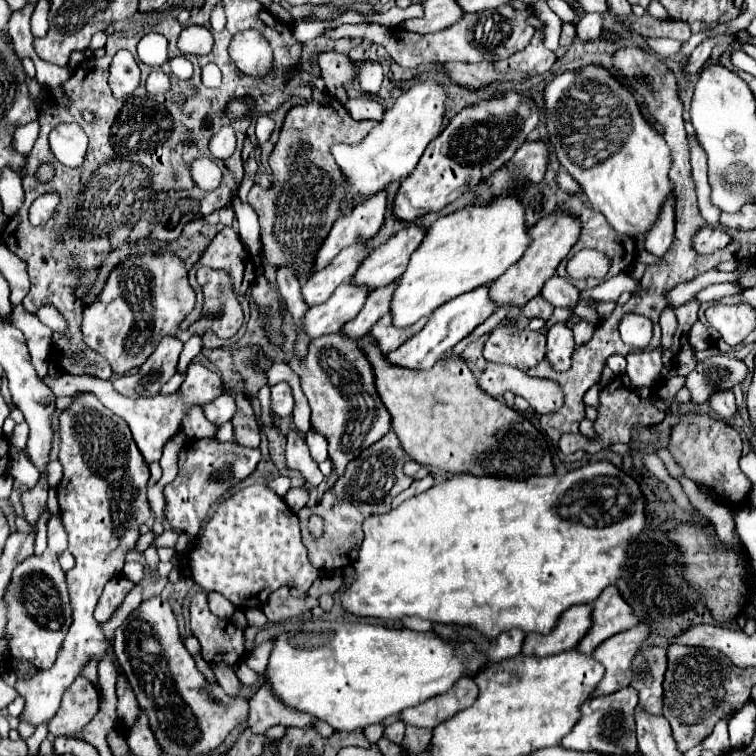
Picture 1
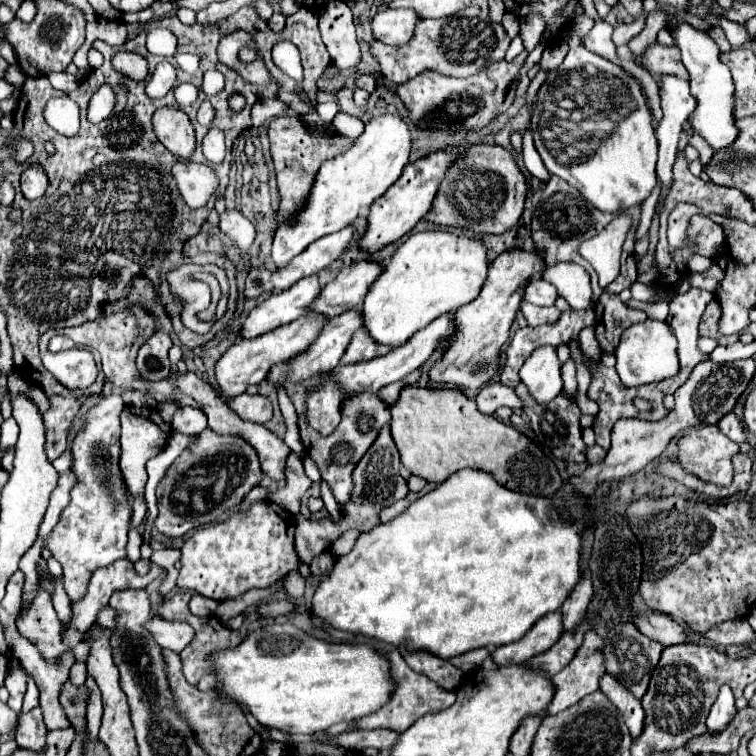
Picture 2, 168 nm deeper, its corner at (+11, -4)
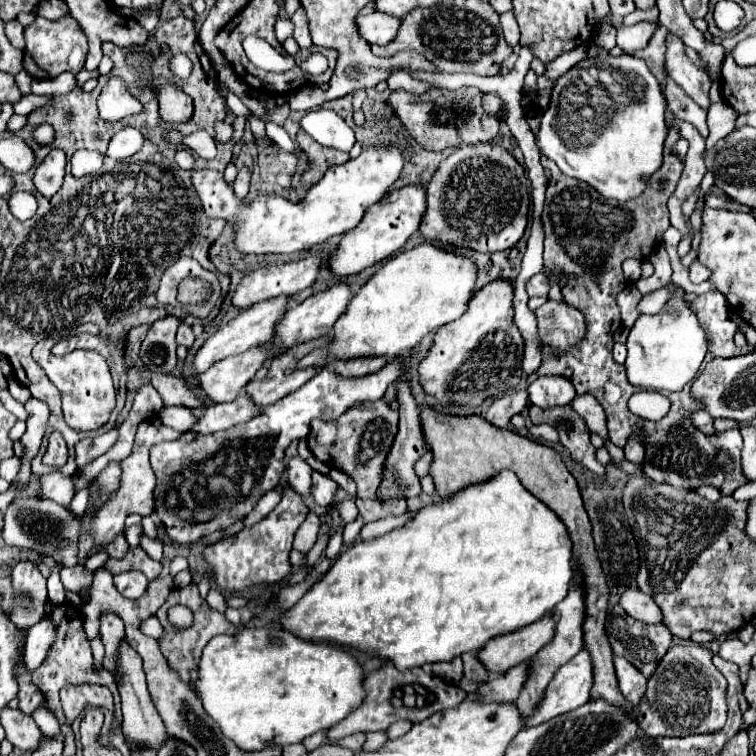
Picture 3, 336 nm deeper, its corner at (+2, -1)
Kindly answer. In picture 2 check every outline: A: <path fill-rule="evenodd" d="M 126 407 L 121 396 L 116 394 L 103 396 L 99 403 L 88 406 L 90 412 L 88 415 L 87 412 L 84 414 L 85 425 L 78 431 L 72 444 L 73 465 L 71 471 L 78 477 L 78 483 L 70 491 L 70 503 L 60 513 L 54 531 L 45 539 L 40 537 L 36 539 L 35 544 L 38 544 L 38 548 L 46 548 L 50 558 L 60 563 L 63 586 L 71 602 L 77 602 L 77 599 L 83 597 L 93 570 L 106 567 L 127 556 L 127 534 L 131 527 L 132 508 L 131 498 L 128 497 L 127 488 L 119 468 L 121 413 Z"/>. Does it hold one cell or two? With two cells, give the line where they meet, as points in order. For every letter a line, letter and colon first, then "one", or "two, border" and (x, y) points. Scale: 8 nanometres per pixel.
A: one

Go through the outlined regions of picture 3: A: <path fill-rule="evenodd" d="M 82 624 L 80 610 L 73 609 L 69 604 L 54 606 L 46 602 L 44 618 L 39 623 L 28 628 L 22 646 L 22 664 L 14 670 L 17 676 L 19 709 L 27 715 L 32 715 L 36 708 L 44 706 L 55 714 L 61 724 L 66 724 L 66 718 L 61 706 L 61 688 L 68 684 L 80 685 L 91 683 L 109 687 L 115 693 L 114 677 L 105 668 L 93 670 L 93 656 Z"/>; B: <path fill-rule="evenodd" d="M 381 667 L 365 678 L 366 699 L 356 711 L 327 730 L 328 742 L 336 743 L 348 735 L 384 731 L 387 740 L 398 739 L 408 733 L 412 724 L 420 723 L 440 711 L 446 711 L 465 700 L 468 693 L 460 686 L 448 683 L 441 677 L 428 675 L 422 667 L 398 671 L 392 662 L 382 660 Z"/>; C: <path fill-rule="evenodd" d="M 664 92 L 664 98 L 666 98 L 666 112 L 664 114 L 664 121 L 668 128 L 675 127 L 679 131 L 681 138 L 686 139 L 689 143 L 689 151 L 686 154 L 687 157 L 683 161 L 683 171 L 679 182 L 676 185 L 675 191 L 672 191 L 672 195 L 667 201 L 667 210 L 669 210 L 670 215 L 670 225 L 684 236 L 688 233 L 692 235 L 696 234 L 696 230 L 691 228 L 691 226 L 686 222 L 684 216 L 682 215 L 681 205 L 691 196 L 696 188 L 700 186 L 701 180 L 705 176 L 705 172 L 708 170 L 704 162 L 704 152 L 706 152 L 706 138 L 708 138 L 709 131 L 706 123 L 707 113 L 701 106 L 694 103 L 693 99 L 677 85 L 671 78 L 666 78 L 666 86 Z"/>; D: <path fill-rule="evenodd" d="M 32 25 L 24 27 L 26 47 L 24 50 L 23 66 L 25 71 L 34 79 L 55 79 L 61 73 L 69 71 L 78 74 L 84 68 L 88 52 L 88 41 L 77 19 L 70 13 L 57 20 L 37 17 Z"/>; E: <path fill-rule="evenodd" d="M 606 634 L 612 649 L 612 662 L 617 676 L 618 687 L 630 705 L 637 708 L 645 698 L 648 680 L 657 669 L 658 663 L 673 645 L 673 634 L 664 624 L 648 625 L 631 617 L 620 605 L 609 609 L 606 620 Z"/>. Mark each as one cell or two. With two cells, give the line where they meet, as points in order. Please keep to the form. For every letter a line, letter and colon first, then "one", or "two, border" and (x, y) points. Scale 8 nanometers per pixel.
A: two, border (44, 618), (48, 618), (55, 627), (53, 644), (38, 667), (29, 671), (23, 663)
B: two, border (411, 724), (408, 720), (400, 719), (393, 722), (385, 730)
C: two, border (667, 106), (677, 117), (689, 122), (705, 138)
D: one
E: two, border (613, 655), (620, 655), (628, 660), (647, 680)

